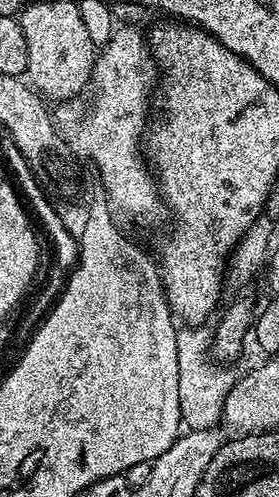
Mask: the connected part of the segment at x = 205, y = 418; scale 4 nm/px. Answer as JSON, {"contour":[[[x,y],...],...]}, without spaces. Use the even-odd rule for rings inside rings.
{"contour":[[[182,327],[178,329],[176,339],[180,411],[183,426],[189,430],[211,429],[221,422],[226,395],[238,378],[237,371],[230,369],[232,367],[214,365],[215,358],[211,349],[212,333],[208,330],[206,327]]]}

